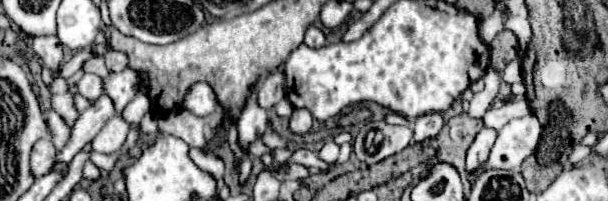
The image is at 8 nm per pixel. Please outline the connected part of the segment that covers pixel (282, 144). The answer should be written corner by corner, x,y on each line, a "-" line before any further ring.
267,130
267,132
261,136
261,142
263,142
265,146
269,146
271,150
273,150
273,148
287,148
287,142
285,142
279,134
275,134
275,132
271,132
271,130

